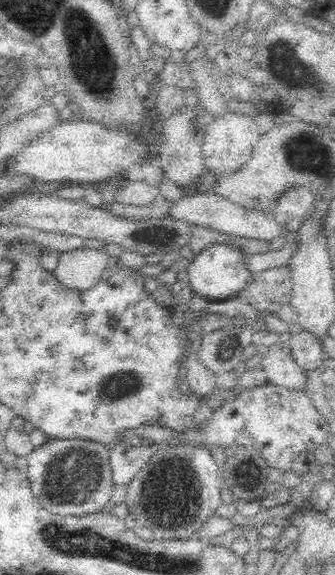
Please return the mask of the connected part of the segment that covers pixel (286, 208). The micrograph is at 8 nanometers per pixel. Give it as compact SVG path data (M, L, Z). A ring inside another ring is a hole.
M297 184L289 186L272 205L275 219L285 231L289 231L289 236L295 234L299 224L306 218L312 209L314 202L313 192L305 186Z

